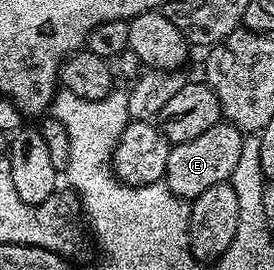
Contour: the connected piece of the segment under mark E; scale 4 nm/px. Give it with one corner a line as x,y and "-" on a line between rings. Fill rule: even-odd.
220,121
212,125
212,129
200,133
200,137
192,137
192,141
173,144
168,153
168,169
164,180
166,188
176,197
192,201
200,197
204,189
227,182
234,175
243,136
243,132
231,123

